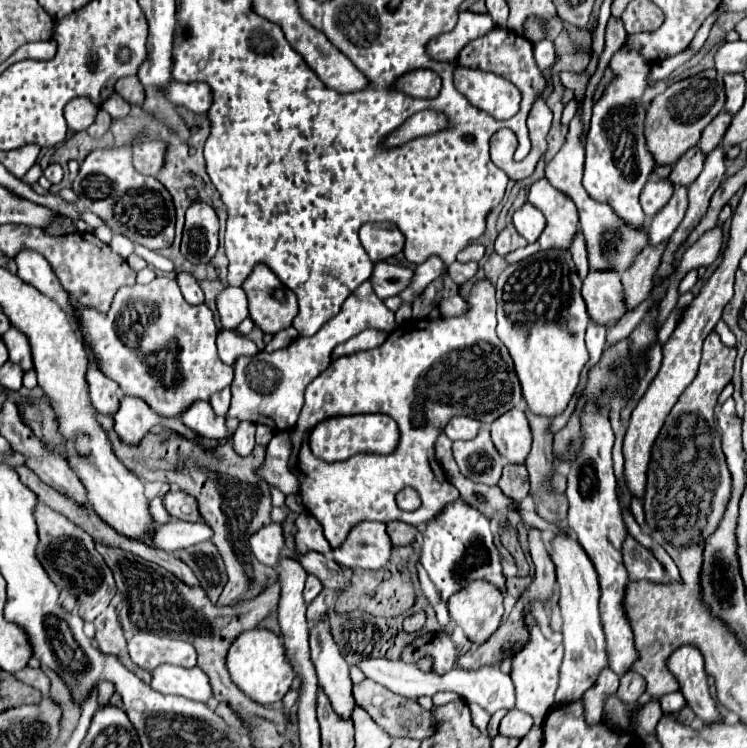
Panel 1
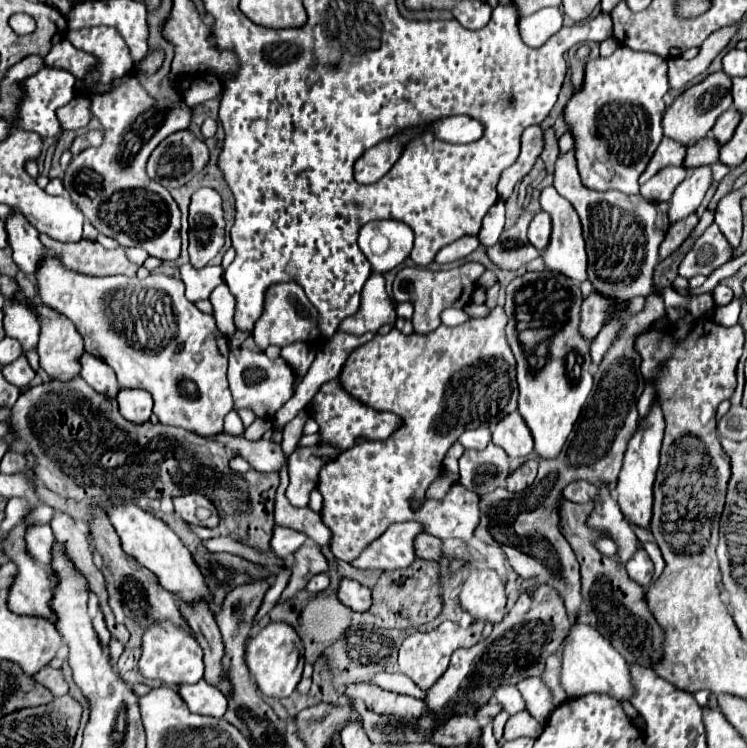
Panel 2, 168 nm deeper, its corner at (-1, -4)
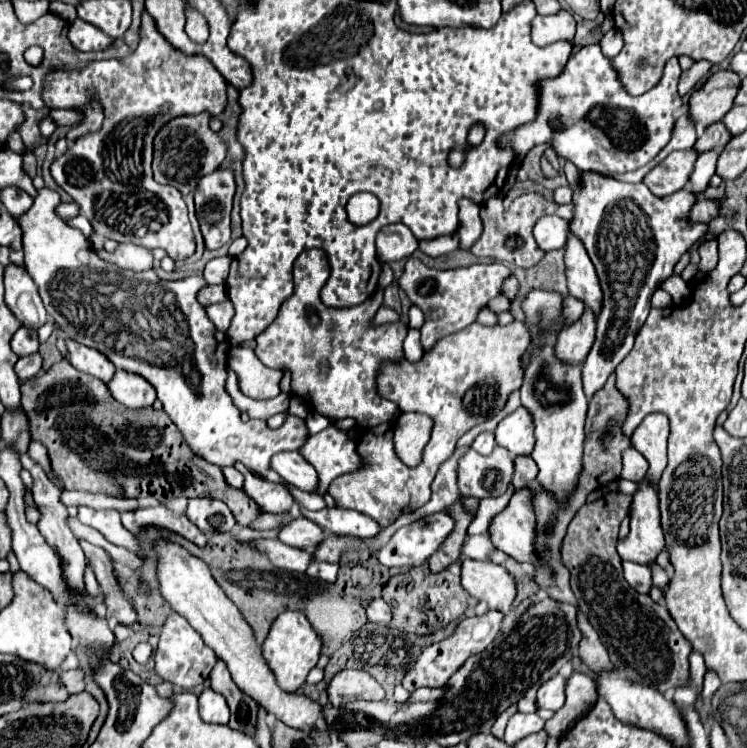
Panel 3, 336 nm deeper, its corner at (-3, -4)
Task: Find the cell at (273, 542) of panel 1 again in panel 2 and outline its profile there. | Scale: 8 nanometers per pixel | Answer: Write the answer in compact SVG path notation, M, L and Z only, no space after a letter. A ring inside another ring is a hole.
M275 526L273 538L271 538L271 550L273 550L273 554L277 554L279 558L283 558L287 562L293 558L293 554L299 550L299 546L303 546L305 540L307 540L307 536L297 530Z

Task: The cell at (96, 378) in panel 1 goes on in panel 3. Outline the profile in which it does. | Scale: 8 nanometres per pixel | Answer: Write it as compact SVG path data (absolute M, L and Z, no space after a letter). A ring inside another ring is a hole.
M69 338L65 340L67 344L67 350L69 350L69 362L85 372L85 374L91 374L103 382L109 382L113 372L115 372L115 366L111 366L111 362L107 362L107 358L103 358L103 354L99 354L99 350L93 350L89 346L83 346L79 342L71 342Z

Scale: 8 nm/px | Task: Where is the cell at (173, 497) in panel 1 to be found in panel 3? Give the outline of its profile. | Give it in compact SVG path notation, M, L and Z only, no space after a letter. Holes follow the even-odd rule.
M211 498L189 500L187 518L203 532L229 532L235 526L235 518L227 504Z

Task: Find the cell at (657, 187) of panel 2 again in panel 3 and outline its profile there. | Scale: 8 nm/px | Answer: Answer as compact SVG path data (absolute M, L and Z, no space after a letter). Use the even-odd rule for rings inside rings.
M677 150L671 152L661 164L657 164L649 174L645 174L643 184L655 196L669 196L681 190L691 176L691 170L697 160L697 150Z

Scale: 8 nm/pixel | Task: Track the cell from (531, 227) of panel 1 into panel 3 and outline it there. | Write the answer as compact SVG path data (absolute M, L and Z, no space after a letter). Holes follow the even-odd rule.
M543 216L537 224L535 224L535 240L537 244L547 252L547 250L555 250L555 248L565 248L567 238L571 236L569 232L569 220L559 218L559 216Z

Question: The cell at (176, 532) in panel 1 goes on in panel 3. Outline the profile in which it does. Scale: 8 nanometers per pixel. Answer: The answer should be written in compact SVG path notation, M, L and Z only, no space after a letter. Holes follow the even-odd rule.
M273 538L273 540L253 540L251 546L265 552L277 568L285 568L285 570L305 572L307 566L311 564L311 560L313 560L313 552L287 546L287 544L279 542L277 538Z

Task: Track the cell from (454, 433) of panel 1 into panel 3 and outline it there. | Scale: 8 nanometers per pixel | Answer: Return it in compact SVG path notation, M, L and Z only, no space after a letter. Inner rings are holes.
M483 432L483 434L479 434L479 436L475 438L475 442L473 442L473 448L475 448L479 454L483 454L483 456L491 454L491 450L495 448L493 432Z

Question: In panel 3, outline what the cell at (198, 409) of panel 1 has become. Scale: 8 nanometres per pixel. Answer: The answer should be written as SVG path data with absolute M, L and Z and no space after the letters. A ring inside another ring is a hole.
M281 452L271 460L271 466L295 488L313 494L317 490L317 474L311 464L297 452Z

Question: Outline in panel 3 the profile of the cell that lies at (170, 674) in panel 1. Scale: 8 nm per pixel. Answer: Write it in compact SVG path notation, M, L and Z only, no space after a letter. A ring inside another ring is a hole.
M203 690L199 696L199 714L203 722L211 724L227 724L229 722L229 708L221 694L215 694L213 690Z

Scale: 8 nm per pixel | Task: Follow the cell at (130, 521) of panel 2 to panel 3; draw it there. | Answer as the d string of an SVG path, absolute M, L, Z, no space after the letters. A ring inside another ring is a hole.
M159 542L157 552L159 552L157 574L161 584L161 596L171 604L171 608L177 614L189 620L189 624L201 634L205 644L215 650L217 658L227 664L227 670L231 672L231 678L239 686L239 690L249 694L265 712L273 714L277 720L285 722L291 728L297 730L317 728L317 720L323 720L323 706L303 694L291 694L279 688L279 684L275 682L275 674L271 674L267 660L261 654L261 646L257 644L255 634L251 632L251 626L241 616L237 606L219 588L205 562L191 556L187 550L183 550L179 544L173 542Z

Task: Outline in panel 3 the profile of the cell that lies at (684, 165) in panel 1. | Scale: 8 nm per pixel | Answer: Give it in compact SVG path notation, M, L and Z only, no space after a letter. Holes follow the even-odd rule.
M715 122L715 124L711 124L699 138L697 138L697 142L695 142L695 150L697 152L707 152L707 150L713 150L713 148L717 148L717 150L723 150L723 146L727 144L731 140L731 134L729 134L729 130L725 128L725 124L723 122Z

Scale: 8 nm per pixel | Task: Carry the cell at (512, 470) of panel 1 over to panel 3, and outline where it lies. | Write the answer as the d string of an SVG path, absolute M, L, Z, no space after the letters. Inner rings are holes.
M517 456L515 458L515 474L513 474L513 486L517 490L531 486L537 478L537 466L531 456Z

